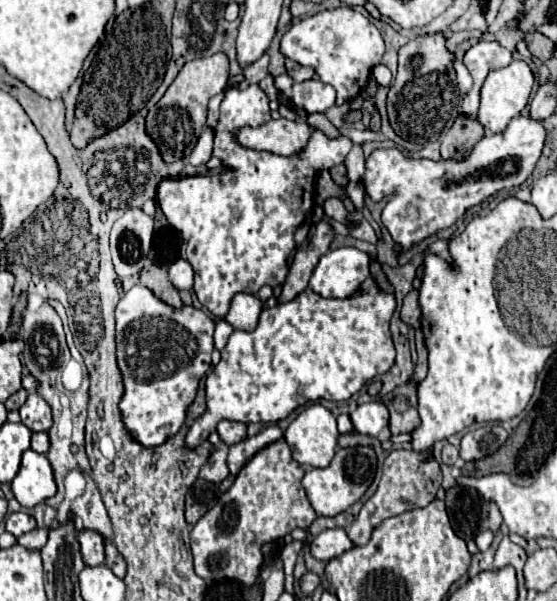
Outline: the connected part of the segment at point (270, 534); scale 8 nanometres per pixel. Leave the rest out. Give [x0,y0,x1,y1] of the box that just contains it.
[191,439,317,585]

